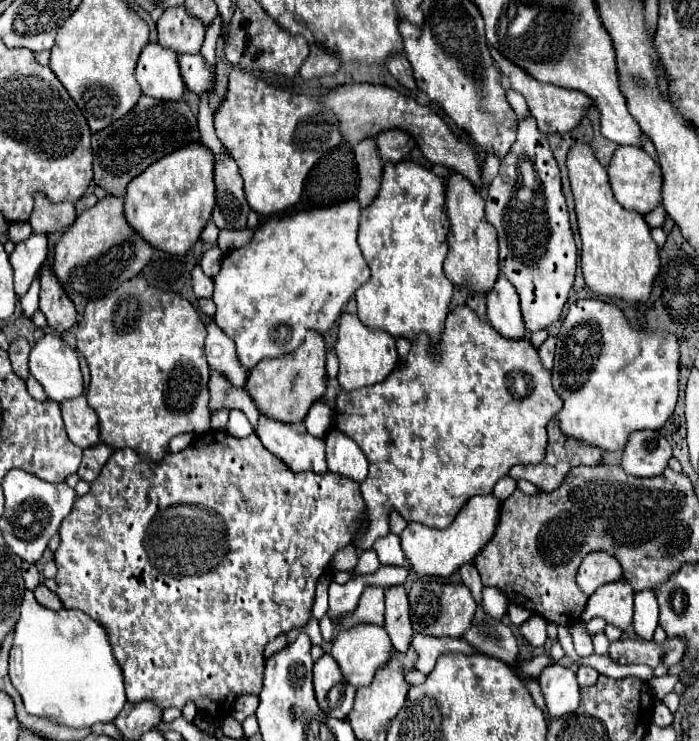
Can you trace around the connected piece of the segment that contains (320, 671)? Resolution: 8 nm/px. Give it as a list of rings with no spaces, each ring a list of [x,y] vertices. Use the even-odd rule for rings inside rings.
[[[323,654],[317,662],[315,662],[315,668],[313,668],[313,686],[315,686],[315,698],[319,702],[319,708],[329,716],[333,718],[345,718],[345,714],[339,714],[343,712],[341,708],[341,702],[345,704],[345,692],[341,694],[339,698],[339,704],[329,704],[329,692],[335,688],[335,686],[343,686],[343,676],[341,676],[341,670],[337,666],[337,662],[333,660],[331,654]]]

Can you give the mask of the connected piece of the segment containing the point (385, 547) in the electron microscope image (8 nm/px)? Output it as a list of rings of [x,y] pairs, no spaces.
[[[387,534],[387,536],[381,536],[375,540],[373,544],[373,550],[377,552],[381,564],[395,564],[395,566],[401,566],[405,562],[403,558],[403,550],[401,550],[401,542],[399,542],[399,536],[395,534]]]

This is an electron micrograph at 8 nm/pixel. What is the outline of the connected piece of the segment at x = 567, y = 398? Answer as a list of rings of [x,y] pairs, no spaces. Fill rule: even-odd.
[[[595,298],[577,300],[569,306],[567,318],[563,320],[557,336],[551,382],[563,400],[563,408],[555,414],[555,422],[559,424],[563,436],[575,438],[603,452],[623,450],[633,430],[659,430],[675,410],[679,386],[677,338],[667,332],[631,328],[615,304],[607,304]]]

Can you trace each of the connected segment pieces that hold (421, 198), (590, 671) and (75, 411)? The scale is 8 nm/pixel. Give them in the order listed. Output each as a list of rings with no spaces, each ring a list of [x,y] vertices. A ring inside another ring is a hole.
[[[415,162],[387,164],[383,170],[383,182],[375,202],[363,210],[359,226],[359,248],[371,268],[371,280],[355,292],[359,320],[369,330],[383,330],[393,338],[405,338],[417,342],[421,334],[429,338],[429,354],[437,358],[441,354],[441,338],[445,330],[445,318],[453,296],[453,286],[443,274],[443,262],[447,258],[447,232],[449,220],[445,212],[445,188],[443,182],[429,170]]]
[[[579,666],[577,670],[577,680],[579,680],[579,686],[593,686],[599,678],[599,672],[591,666]]]
[[[85,396],[63,400],[61,412],[65,420],[67,434],[73,444],[79,448],[89,448],[91,444],[99,444],[99,424],[95,410],[87,404]]]

